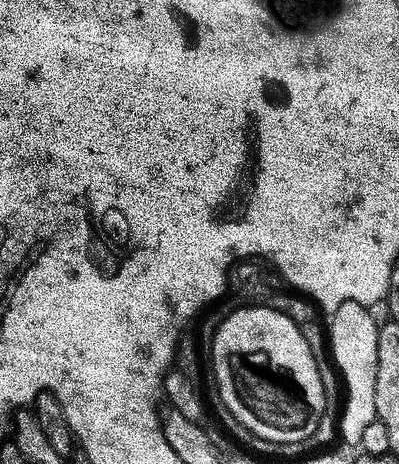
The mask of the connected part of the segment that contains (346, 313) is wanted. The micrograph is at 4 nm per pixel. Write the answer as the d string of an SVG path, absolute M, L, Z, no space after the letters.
M353 301L342 303L331 314L332 322L328 325L328 337L332 340L332 357L336 360L336 369L340 372L340 377L344 380L344 385L348 388L348 402L344 405L344 414L338 417L338 433L344 437L345 445L352 448L361 446L362 435L366 435L366 427L377 420L375 413L375 379L376 363L378 361L378 341L380 330L378 322L372 318L373 310L366 305L359 305Z

